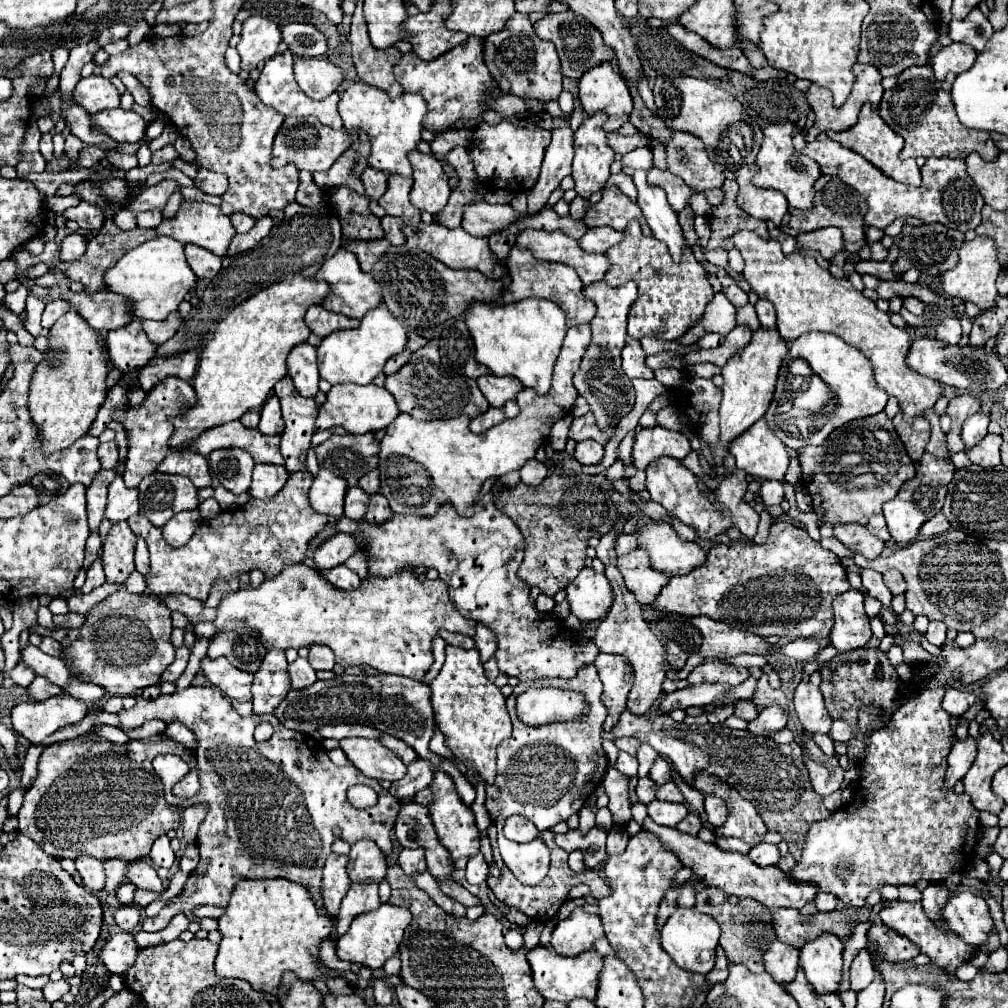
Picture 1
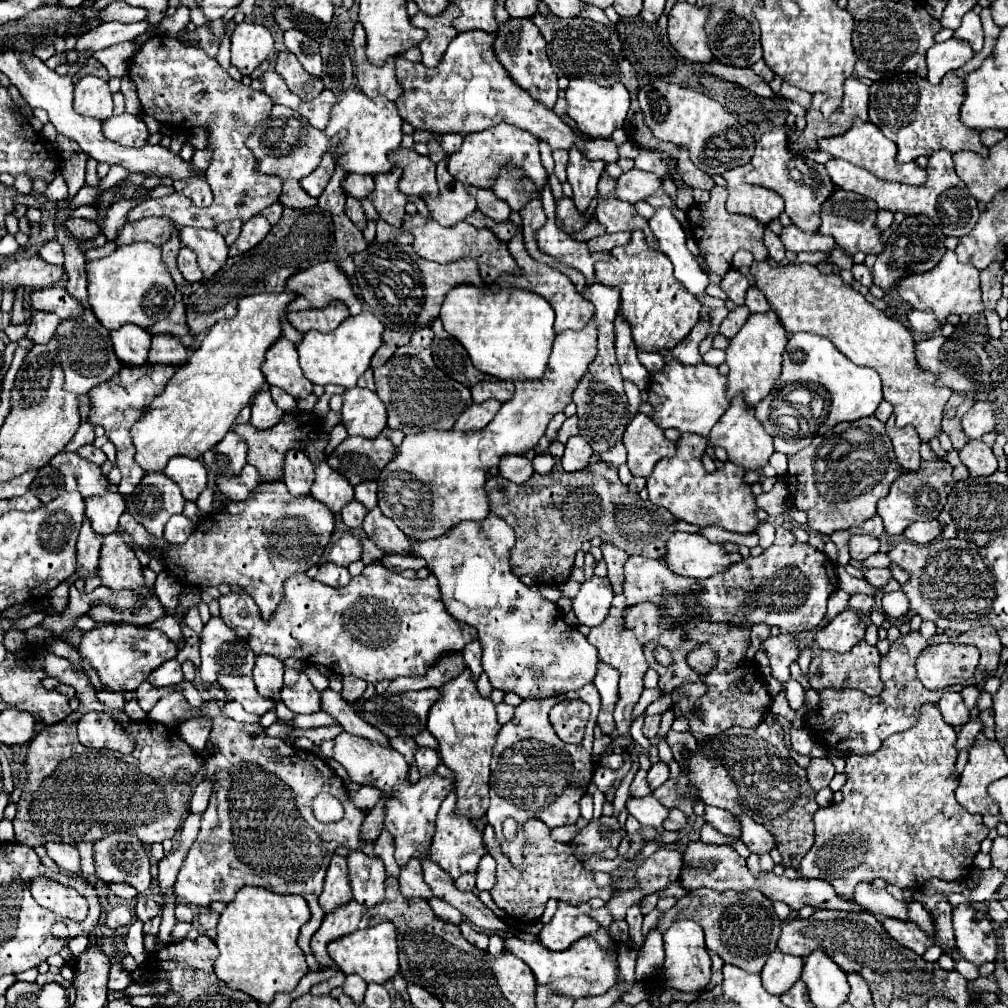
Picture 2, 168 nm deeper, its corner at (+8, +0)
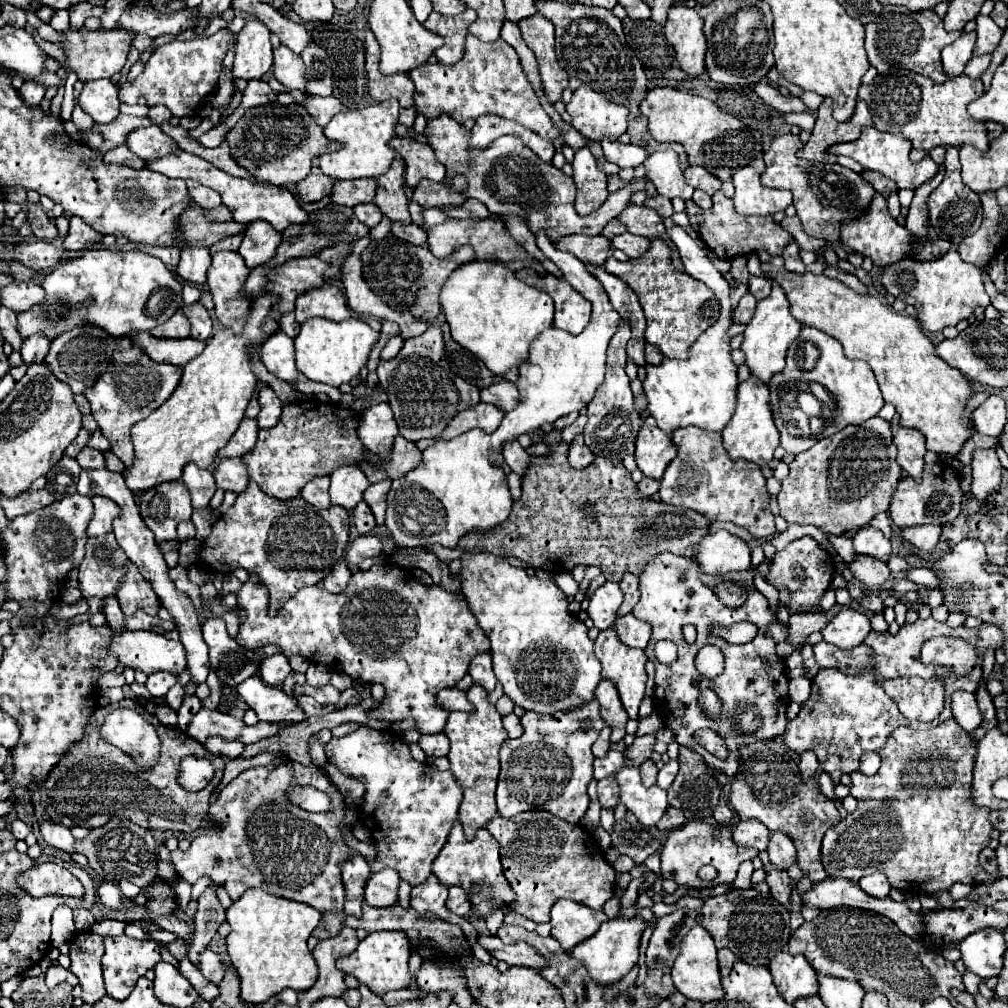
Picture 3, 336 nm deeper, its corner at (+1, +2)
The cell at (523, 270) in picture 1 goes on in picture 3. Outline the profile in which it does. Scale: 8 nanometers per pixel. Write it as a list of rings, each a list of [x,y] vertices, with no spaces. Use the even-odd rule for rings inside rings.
[[[547,273],[539,279],[539,287],[555,301],[555,327],[573,335],[581,333],[591,317],[591,303],[581,297],[565,279]]]

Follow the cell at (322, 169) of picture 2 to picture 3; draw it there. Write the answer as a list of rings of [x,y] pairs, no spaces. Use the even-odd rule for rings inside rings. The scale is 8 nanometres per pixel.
[[[315,161],[311,173],[303,181],[297,183],[297,189],[299,189],[299,195],[303,201],[319,201],[331,193],[333,183],[335,183],[335,179],[325,177],[325,173],[319,169],[319,163]]]

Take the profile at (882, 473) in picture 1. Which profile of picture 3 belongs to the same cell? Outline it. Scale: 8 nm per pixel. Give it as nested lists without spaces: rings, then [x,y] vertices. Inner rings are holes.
[[[879,416],[871,417],[863,425],[849,425],[831,437],[817,441],[811,449],[799,453],[793,459],[789,465],[789,475],[781,481],[781,491],[777,495],[781,517],[785,517],[787,523],[815,525],[821,531],[833,535],[859,531],[877,513],[889,509],[889,501],[901,479],[901,467],[895,461],[895,453],[897,449],[893,445],[890,422]]]

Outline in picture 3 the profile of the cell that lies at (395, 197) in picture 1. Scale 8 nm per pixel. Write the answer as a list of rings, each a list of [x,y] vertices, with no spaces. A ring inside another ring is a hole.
[[[399,157],[393,159],[391,169],[377,179],[379,189],[375,195],[375,203],[383,211],[383,215],[387,215],[391,221],[409,225],[411,215],[407,209],[409,199],[405,197],[405,189],[403,189],[403,171],[405,171],[403,161]]]

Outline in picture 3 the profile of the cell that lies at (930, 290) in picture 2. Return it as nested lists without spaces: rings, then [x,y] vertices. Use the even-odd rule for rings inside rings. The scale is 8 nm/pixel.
[[[949,249],[943,257],[927,263],[913,259],[891,263],[885,267],[881,283],[887,293],[917,309],[917,319],[925,331],[943,331],[945,327],[957,325],[973,315],[977,307],[987,307],[991,303],[989,295],[985,293],[983,271],[971,263],[965,263],[957,249]]]

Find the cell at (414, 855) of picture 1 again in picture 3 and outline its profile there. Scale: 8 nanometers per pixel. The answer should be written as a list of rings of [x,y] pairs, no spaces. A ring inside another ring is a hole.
[[[433,873],[427,877],[427,881],[423,881],[423,885],[415,885],[411,889],[411,907],[415,911],[419,911],[419,913],[429,911],[443,921],[457,923],[465,931],[465,937],[471,943],[475,959],[480,963],[489,963],[491,956],[478,944],[479,933],[475,931],[475,927],[467,919],[463,919],[463,917],[451,913],[449,909],[445,909],[445,899],[447,899],[447,887]]]

